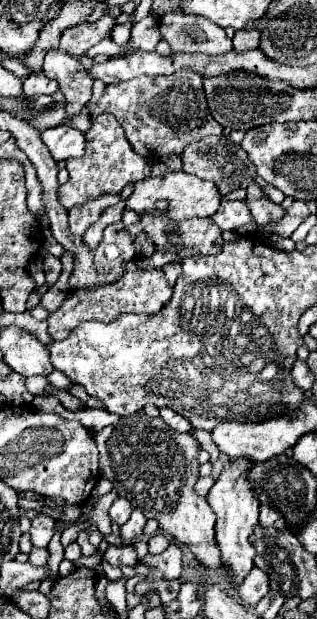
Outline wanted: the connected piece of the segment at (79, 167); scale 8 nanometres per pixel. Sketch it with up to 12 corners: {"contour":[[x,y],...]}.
{"contour":[[112,114],[90,118],[86,154],[66,160],[64,208],[150,176]]}

